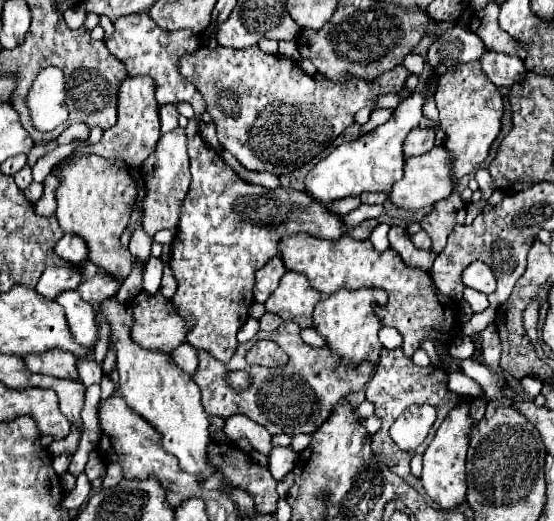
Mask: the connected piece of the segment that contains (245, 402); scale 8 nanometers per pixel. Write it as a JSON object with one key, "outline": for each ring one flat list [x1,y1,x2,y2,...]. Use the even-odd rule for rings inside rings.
{"outline":[[282,323,276,331,258,331,256,337,258,339,272,339,274,343,278,343,286,355,288,355,288,363,282,367,262,367,262,365,248,365,244,361,244,353,250,349,252,339,246,343,240,343,236,347,234,359,230,359,228,365,218,363,212,357,204,359,204,369,206,369,206,377,208,381,198,381,200,393,202,393,202,405,206,409,208,415,220,415,222,419,242,413,246,417,250,417,252,421,256,421,258,425,266,427,272,435,276,433,290,433,290,435,298,435,298,433,314,433,332,413,334,405,340,403,342,399,346,399,350,393,356,393,360,389,364,389,364,385,368,383,370,375,372,375,372,363,362,363,362,367,350,367,350,371,338,371,338,375,334,375,334,359,330,359,330,351,326,349,312,349,310,345,306,345,300,339,300,327,296,323],[226,367,230,369,244,369,252,375,252,387,250,391,244,393,234,393,226,387,224,379,222,379,222,371,226,371]]}

